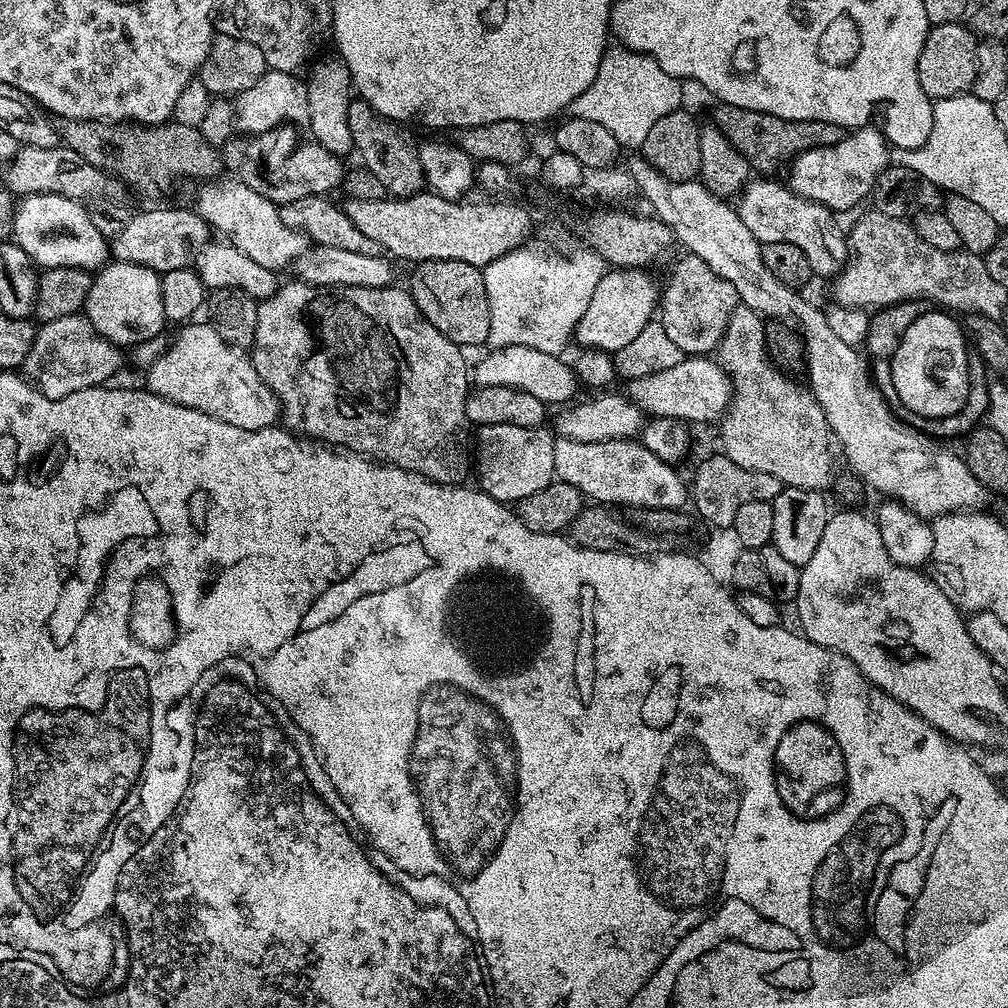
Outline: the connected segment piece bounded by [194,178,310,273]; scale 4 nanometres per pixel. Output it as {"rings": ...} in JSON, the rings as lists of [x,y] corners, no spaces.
{"rings":[[[216,178],[199,185],[194,210],[213,229],[221,232],[227,243],[233,244],[250,262],[279,273],[280,268],[295,265],[298,257],[307,252],[310,241],[303,232],[294,230],[282,222],[277,204],[270,198],[258,194],[250,186],[241,184],[235,178]]]}

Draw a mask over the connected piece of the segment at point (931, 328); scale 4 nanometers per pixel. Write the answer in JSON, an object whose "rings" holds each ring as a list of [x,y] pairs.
{"rings":[[[944,310],[921,314],[902,335],[901,344],[890,359],[894,390],[898,390],[904,407],[926,418],[957,416],[970,398],[968,352],[965,329],[955,315]]]}

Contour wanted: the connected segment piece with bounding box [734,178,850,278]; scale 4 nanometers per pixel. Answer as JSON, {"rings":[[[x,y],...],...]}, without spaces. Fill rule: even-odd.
{"rings":[[[772,178],[749,179],[735,201],[736,212],[760,245],[770,242],[790,242],[798,246],[802,254],[806,254],[806,262],[810,262],[817,277],[835,277],[836,273],[847,264],[850,249],[847,239],[833,225],[833,213],[826,206],[797,196],[783,183],[780,184],[775,184]]]}

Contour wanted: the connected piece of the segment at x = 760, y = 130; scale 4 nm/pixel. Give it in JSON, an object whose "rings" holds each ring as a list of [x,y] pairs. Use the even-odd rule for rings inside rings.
{"rings":[[[720,104],[717,107],[714,123],[717,128],[726,134],[726,138],[745,158],[757,173],[772,174],[772,171],[781,164],[787,165],[795,156],[801,156],[811,148],[830,146],[834,142],[844,139],[845,129],[830,122],[817,120],[787,120],[778,118],[774,114],[762,114],[754,110],[742,110],[738,106]]]}

